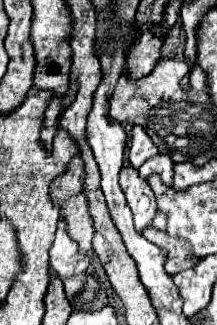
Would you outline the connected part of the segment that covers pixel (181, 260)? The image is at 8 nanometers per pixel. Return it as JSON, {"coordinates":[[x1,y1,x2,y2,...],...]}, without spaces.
{"coordinates":[[153,225,143,229,141,235,145,239,149,239,151,243,155,243,155,245,169,251,169,259,165,263,165,271,169,275,175,275,183,269,189,269,199,261,199,258,192,253,190,243,185,239,172,237,165,231,157,231,157,229,153,229]]}

